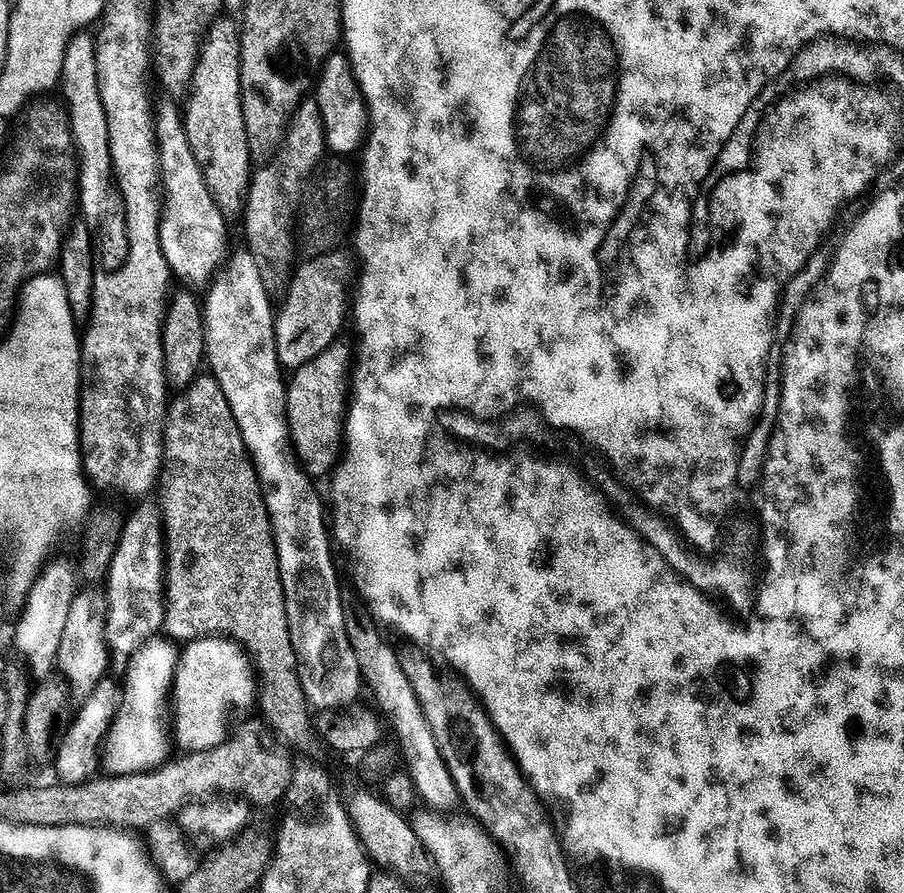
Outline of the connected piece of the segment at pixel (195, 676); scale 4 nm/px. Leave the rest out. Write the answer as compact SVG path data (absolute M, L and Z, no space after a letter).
M209 638L193 640L185 647L179 663L174 683L174 700L176 696L176 734L175 743L181 744L188 754L212 752L225 740L229 739L228 715L232 708L248 708L258 700L258 673L253 661L249 659L243 648L235 640Z

